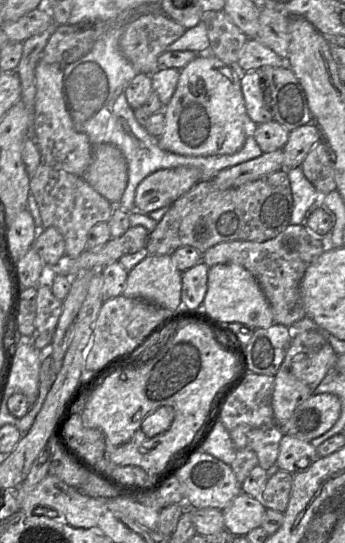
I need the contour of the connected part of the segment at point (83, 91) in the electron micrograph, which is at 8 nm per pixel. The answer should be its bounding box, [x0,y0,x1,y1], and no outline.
[62,27,263,232]

